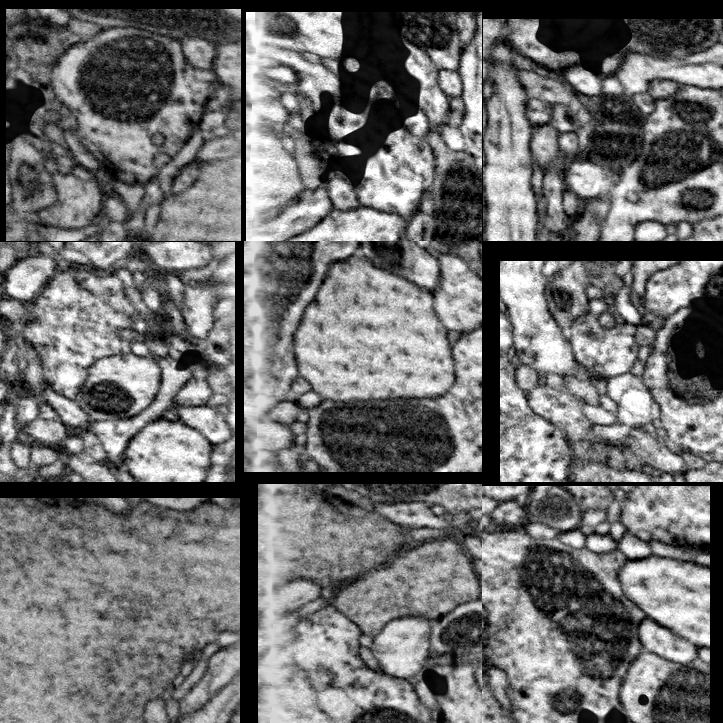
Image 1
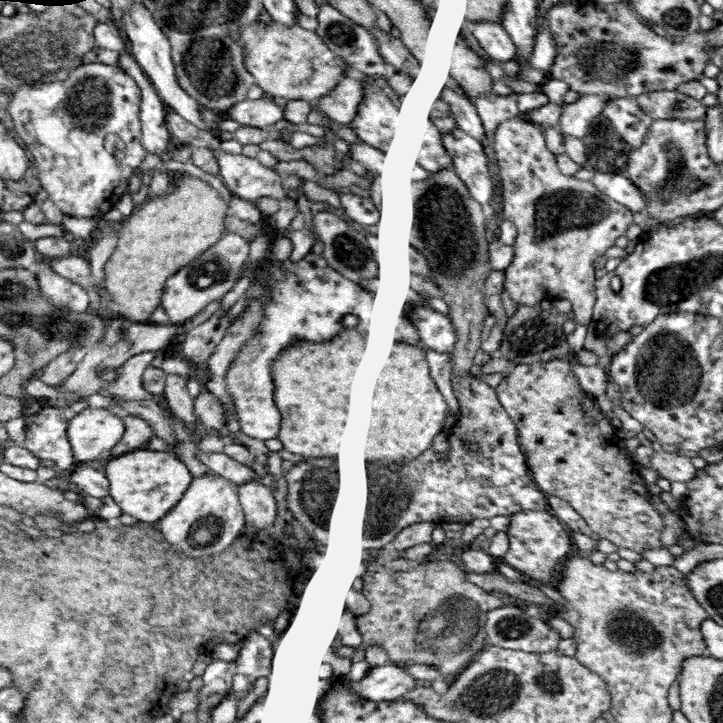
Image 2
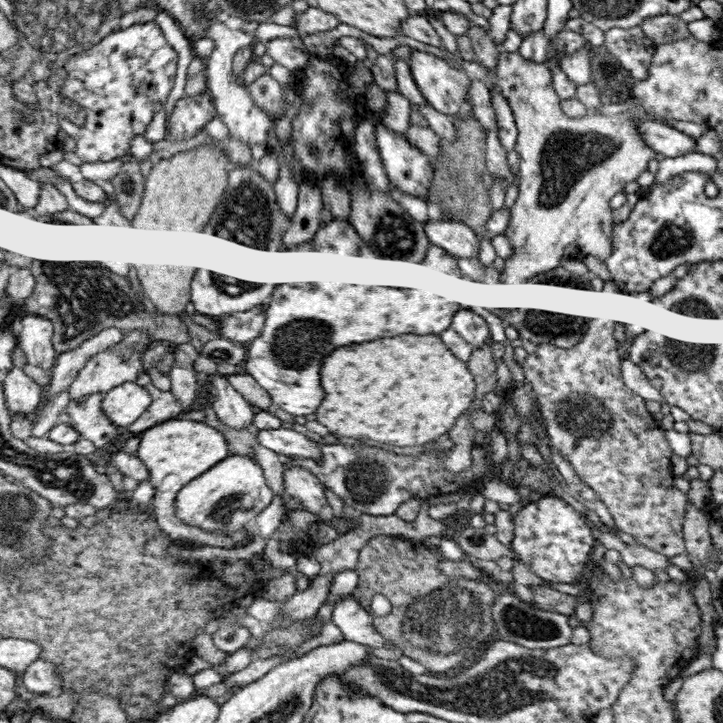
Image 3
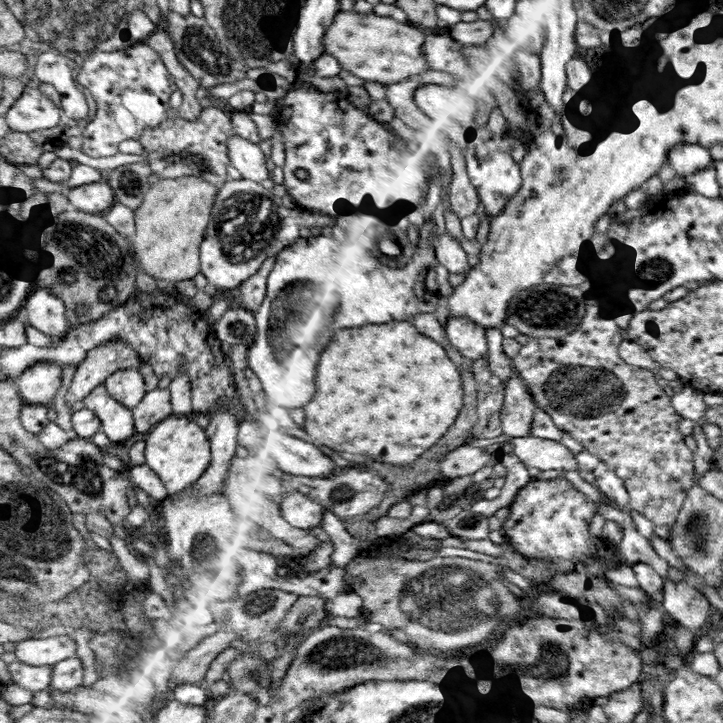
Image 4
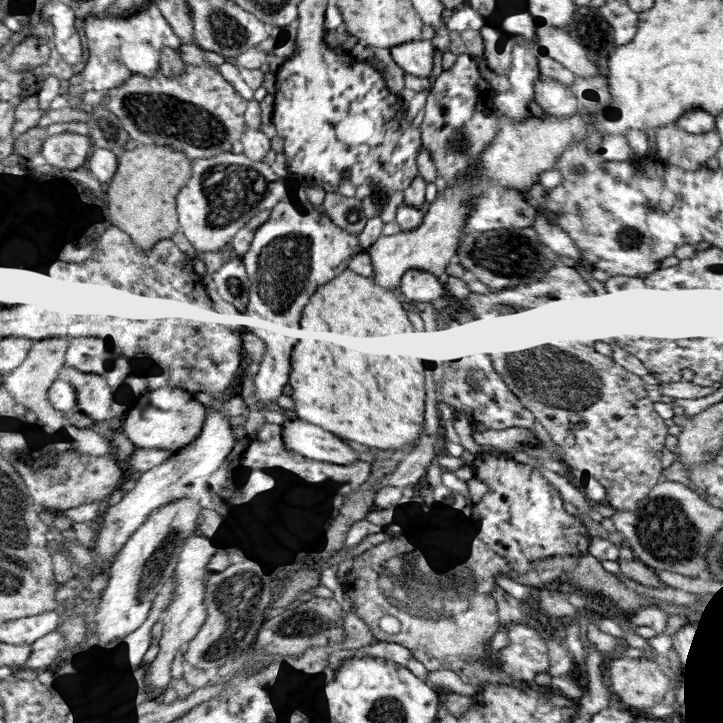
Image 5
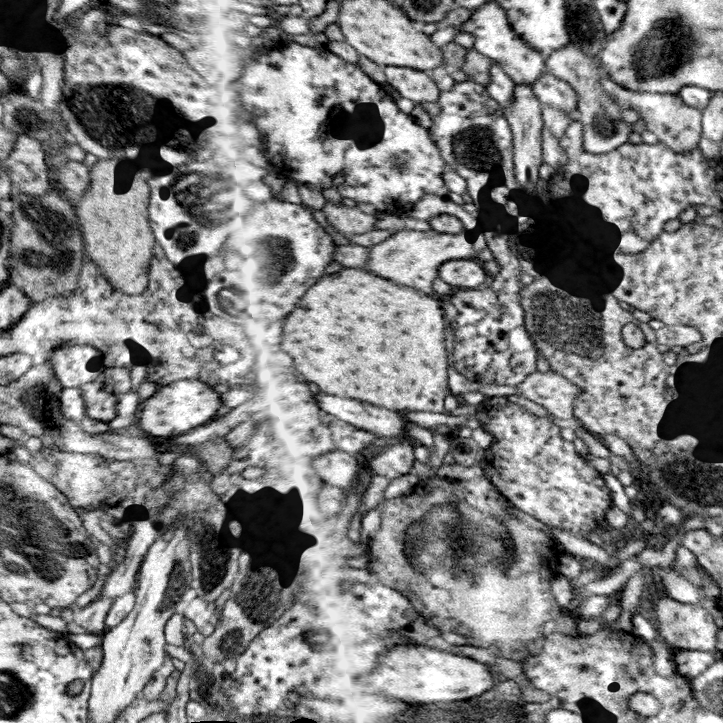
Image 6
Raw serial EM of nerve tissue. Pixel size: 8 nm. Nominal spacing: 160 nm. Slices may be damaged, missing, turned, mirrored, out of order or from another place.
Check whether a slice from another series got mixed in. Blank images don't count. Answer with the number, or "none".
none

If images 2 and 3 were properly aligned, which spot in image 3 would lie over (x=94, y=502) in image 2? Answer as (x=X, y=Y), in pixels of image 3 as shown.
(x=120, y=474)

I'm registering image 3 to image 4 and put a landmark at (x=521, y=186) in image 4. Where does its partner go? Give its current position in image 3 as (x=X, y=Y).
(x=530, y=179)

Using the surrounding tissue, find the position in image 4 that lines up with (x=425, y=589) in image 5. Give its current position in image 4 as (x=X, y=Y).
(x=456, y=606)

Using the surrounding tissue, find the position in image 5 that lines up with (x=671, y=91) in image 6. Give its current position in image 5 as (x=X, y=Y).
(x=684, y=115)

